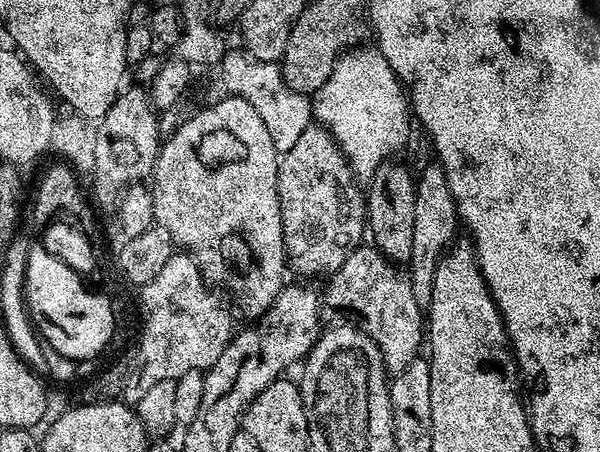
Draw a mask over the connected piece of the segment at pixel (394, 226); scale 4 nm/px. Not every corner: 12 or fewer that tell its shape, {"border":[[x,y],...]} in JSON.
{"border":[[383,162],[365,186],[370,241],[395,264],[413,252],[415,178]]}

